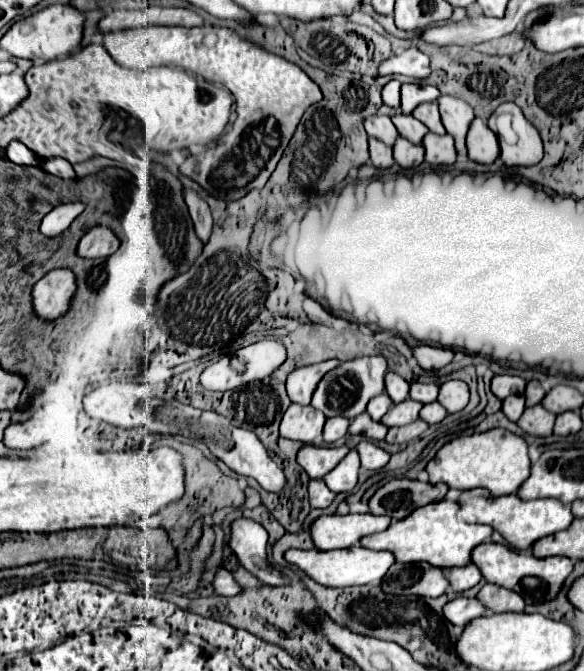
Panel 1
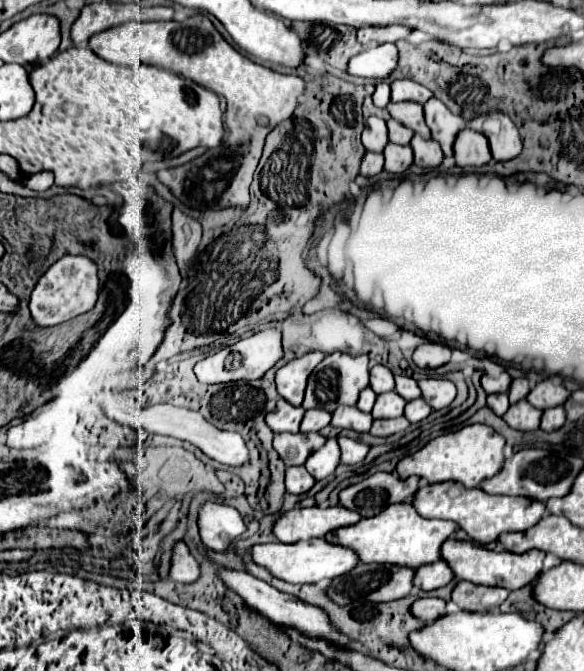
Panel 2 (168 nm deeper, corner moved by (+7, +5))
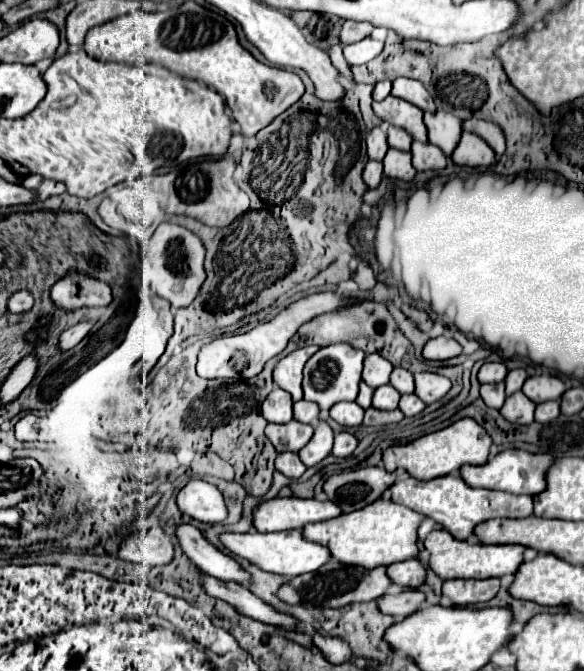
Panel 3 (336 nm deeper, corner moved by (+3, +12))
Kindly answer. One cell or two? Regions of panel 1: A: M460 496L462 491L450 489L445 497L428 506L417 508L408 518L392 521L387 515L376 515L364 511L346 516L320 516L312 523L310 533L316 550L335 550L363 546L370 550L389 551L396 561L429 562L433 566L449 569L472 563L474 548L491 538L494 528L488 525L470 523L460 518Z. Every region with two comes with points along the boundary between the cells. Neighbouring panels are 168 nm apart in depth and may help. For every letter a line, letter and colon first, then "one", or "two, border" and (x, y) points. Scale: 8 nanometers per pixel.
A: two, border (392, 521), (383, 531), (366, 535), (360, 541), (360, 544)

